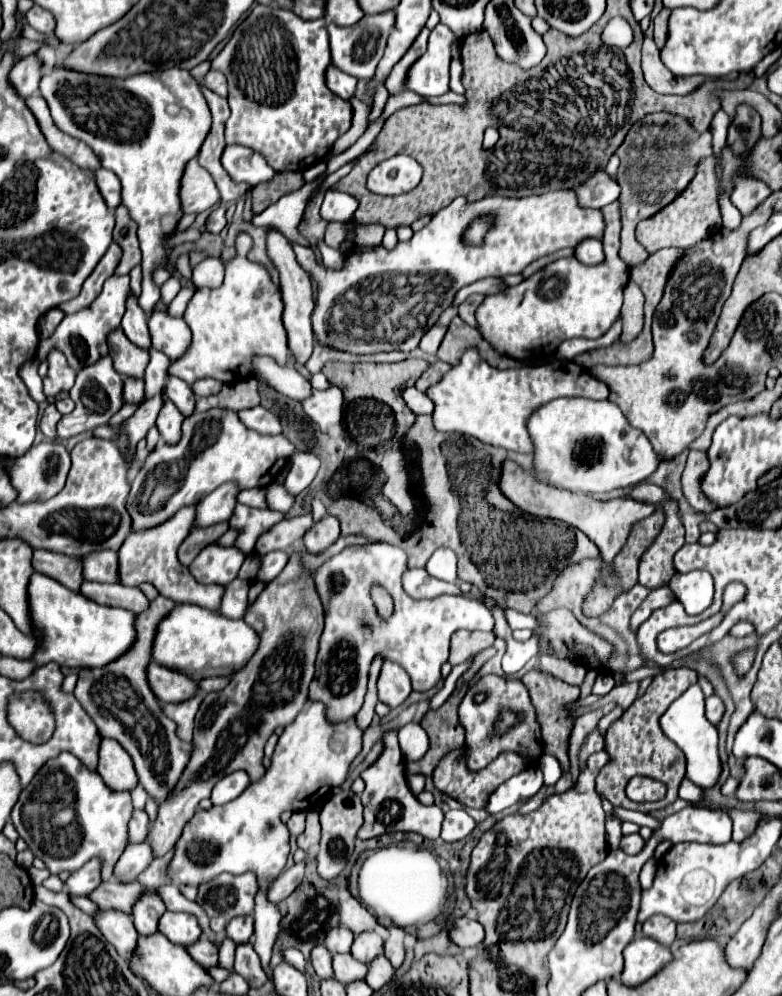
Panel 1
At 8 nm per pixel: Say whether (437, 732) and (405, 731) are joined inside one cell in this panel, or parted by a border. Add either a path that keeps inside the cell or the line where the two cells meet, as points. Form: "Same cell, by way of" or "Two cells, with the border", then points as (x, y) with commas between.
Two cells, with the border (405, 763), (420, 761), (429, 750), (430, 741), (428, 733), (420, 723)

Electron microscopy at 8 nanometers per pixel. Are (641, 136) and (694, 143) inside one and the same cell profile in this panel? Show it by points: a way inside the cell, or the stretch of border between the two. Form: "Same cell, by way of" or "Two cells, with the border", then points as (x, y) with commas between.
Same cell, by way of (667, 132)

